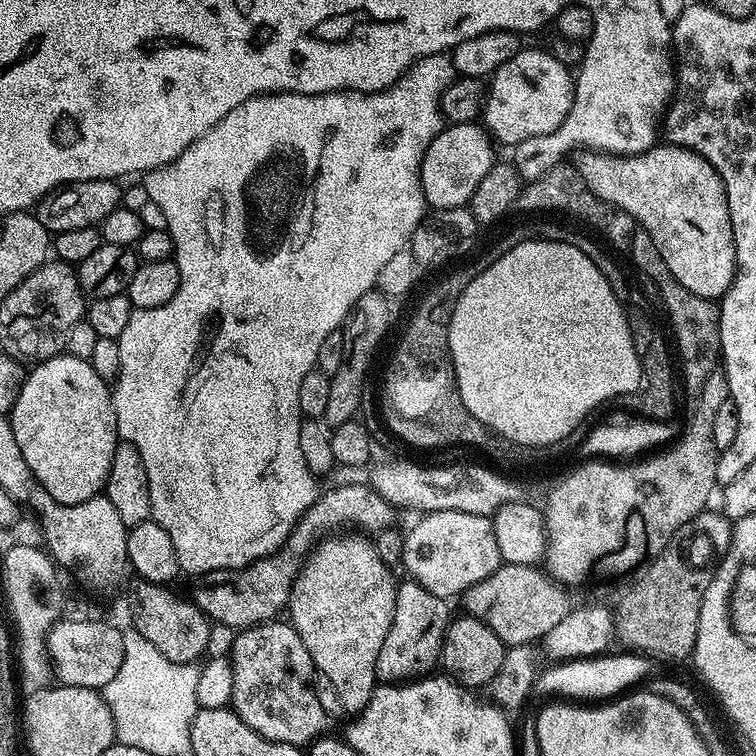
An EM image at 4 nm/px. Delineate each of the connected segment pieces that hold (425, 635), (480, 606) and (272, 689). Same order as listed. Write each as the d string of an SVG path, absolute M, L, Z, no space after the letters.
M408 578L396 585L396 597L394 598L394 612L390 622L390 630L386 630L386 638L382 642L382 650L378 650L378 662L376 663L376 675L384 682L406 682L411 678L420 678L433 671L437 667L440 658L440 645L444 640L444 629L448 626L450 613L448 613L449 601L442 596L430 594L421 584Z
M501 563L500 568L482 582L470 586L462 593L463 608L469 615L484 620L506 645L530 644L543 641L570 614L574 601L568 597L569 589L553 580L547 571L530 564Z
M277 618L235 633L230 659L234 686L231 707L262 738L307 746L321 735L320 723L326 720L315 691L310 687L308 651L291 623Z

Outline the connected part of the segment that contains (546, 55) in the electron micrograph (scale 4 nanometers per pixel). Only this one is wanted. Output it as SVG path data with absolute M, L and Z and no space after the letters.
M528 46L521 47L509 61L498 66L487 81L482 109L482 124L491 139L497 145L515 146L526 138L558 130L566 114L570 114L574 95L574 76L568 72L569 65L558 62L551 51Z

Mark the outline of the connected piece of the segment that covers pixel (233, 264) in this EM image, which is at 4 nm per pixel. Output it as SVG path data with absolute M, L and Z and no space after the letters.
M441 54L417 60L395 84L381 92L327 92L317 96L280 92L252 96L242 102L242 106L234 106L222 122L210 126L202 138L186 146L177 160L143 173L142 183L151 207L156 207L164 215L163 223L172 239L180 285L178 294L174 294L166 306L158 306L154 310L132 309L130 322L126 322L126 330L122 330L119 338L122 366L111 389L112 405L117 437L123 443L134 446L142 458L142 466L146 466L151 519L156 520L166 534L170 534L181 573L193 572L193 577L199 578L206 572L245 568L278 551L298 518L302 518L305 510L316 500L318 478L306 466L306 458L302 458L302 449L298 447L302 419L298 386L302 386L302 378L316 368L322 342L326 342L330 333L341 331L358 298L377 287L376 279L382 266L386 266L394 254L405 251L416 227L425 223L426 205L420 185L420 163L430 142L440 133L442 90L446 90L453 79L451 59Z

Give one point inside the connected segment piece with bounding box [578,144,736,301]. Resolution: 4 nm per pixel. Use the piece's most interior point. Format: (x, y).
(673, 193)

